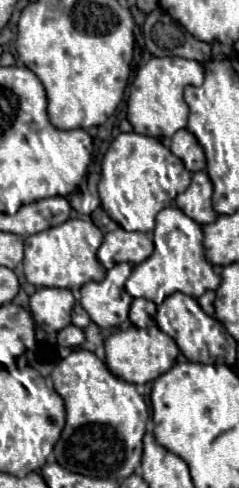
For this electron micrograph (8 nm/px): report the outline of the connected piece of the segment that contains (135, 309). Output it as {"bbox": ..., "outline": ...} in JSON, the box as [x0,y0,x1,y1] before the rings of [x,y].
{"bbox":[130,299,157,327],"outline":[[[134,299],[130,307],[130,323],[136,327],[152,327],[156,325],[157,305],[148,299]]]}

